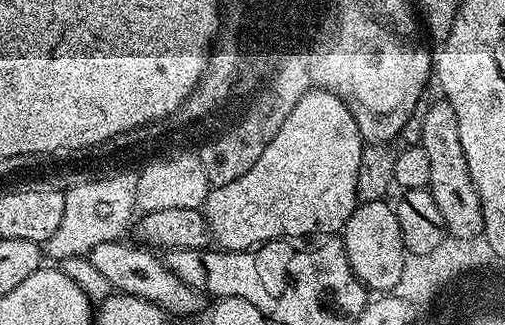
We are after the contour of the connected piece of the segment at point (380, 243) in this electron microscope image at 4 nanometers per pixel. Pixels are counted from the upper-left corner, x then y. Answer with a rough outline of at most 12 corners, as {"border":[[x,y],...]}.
{"border":[[358,203],[343,229],[351,270],[389,294],[406,258],[396,207]]}

